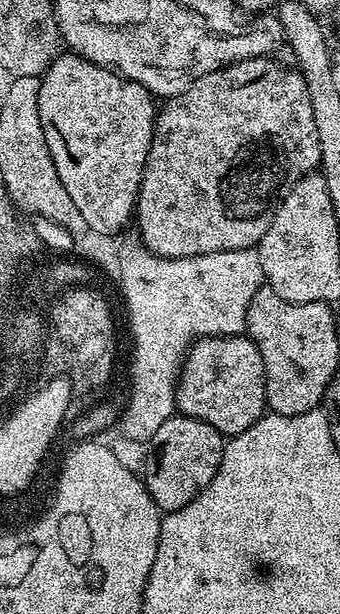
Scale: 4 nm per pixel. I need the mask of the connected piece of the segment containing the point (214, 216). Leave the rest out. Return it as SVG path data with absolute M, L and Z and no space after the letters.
M270 56L261 58L245 58L233 62L230 66L221 66L218 70L208 72L208 76L200 76L184 92L174 98L165 99L166 106L157 111L154 120L154 135L148 152L148 160L144 164L142 182L138 185L138 204L136 207L136 226L143 246L162 258L187 258L208 252L224 252L225 250L249 250L257 247L262 241L264 232L268 232L268 224L272 224L278 203L306 174L315 173L322 165L320 154L320 135L316 132L316 116L312 114L312 100L308 98L308 84L302 79L297 69L282 67Z

